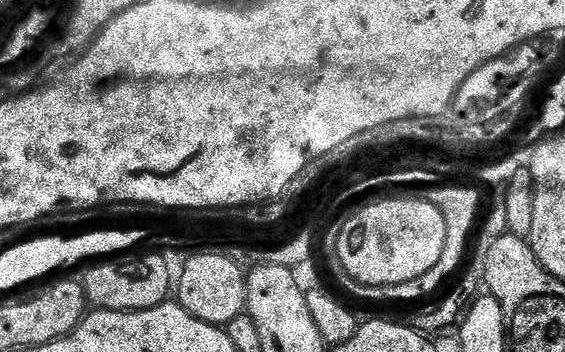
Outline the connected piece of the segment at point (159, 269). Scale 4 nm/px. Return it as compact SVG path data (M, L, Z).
M160 254L139 256L126 262L106 262L82 273L87 303L96 310L141 312L165 303L174 288L174 272Z

